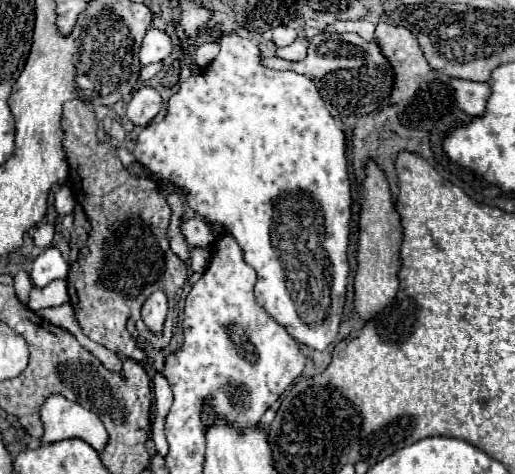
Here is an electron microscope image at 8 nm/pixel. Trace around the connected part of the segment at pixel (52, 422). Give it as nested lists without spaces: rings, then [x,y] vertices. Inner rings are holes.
[[[51,395],[41,407],[43,437],[41,443],[57,443],[67,437],[77,437],[89,443],[101,453],[109,441],[101,419],[75,401],[67,401],[63,395]]]

